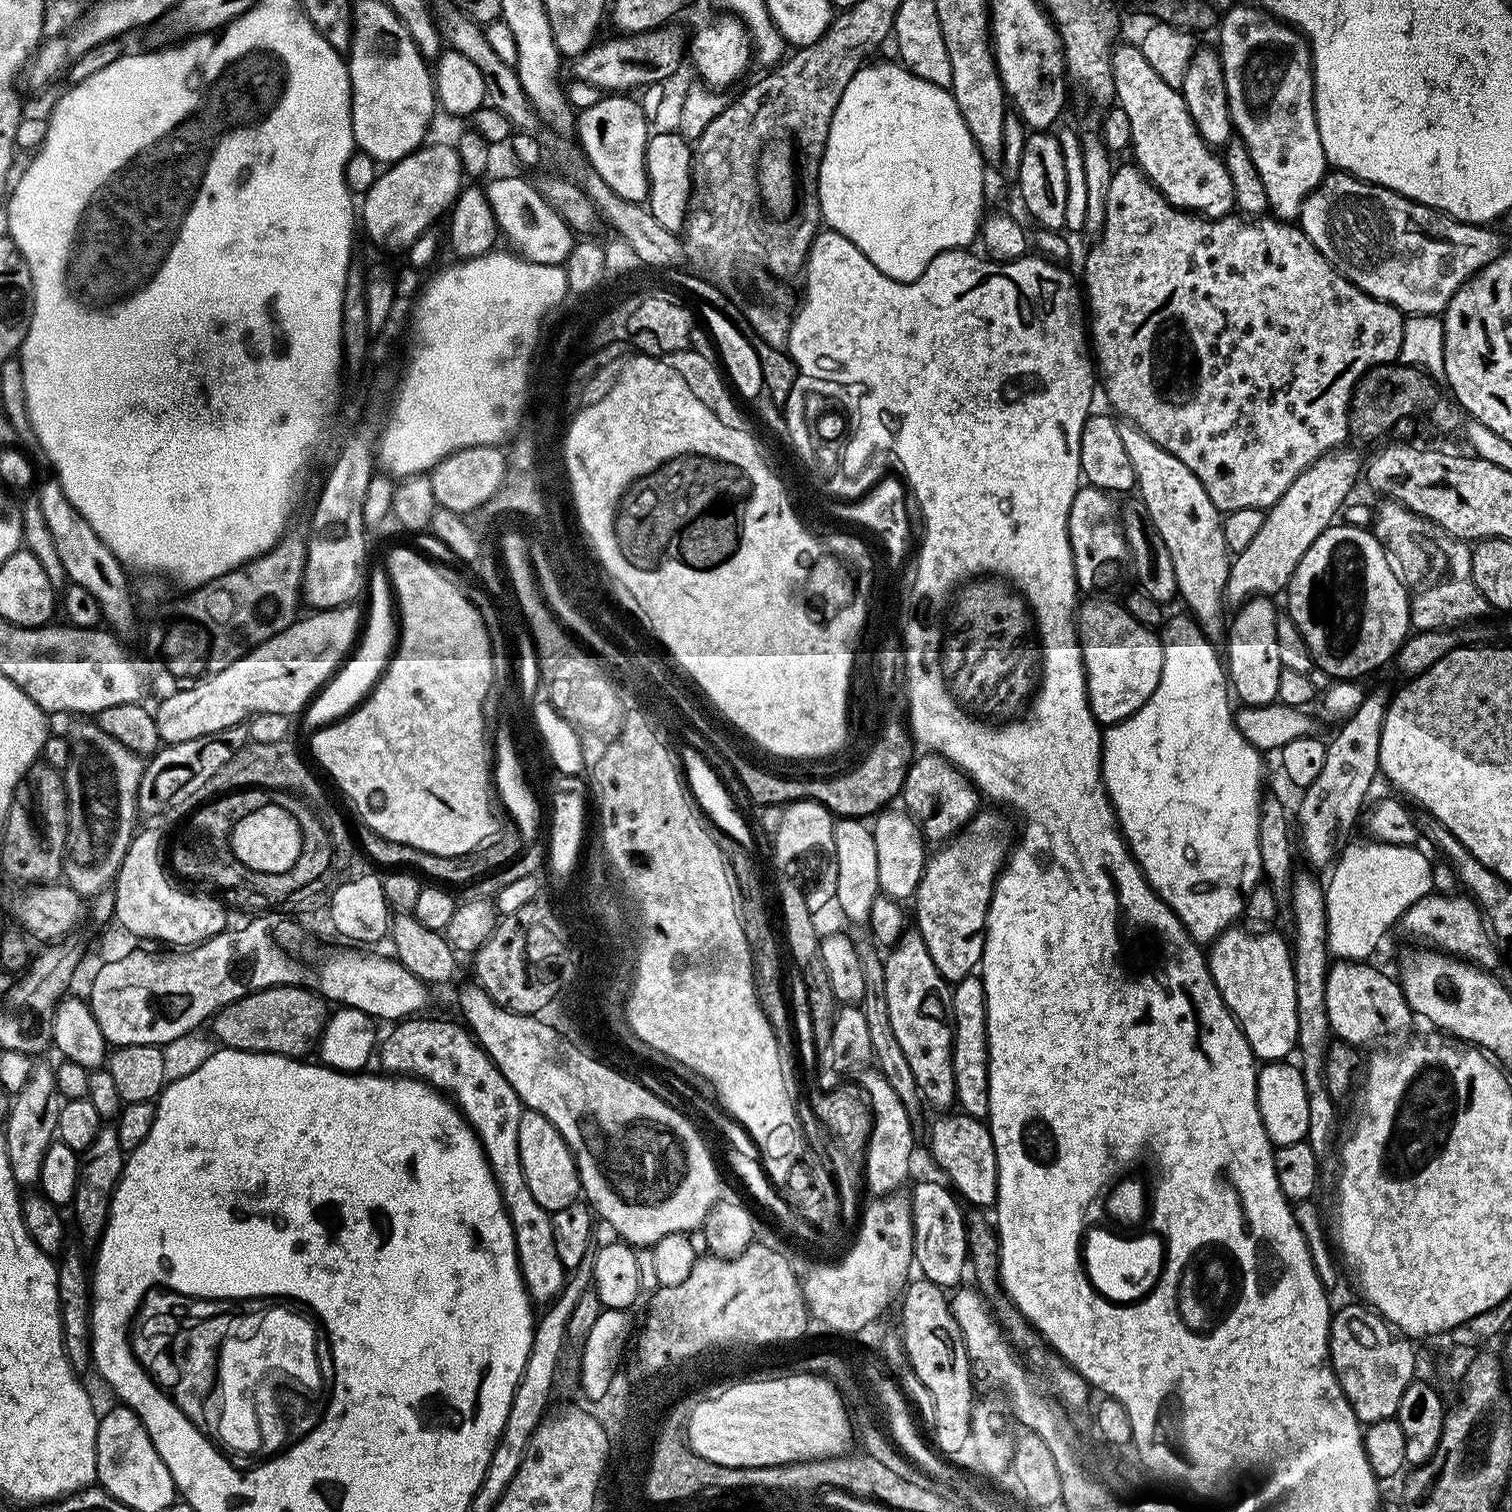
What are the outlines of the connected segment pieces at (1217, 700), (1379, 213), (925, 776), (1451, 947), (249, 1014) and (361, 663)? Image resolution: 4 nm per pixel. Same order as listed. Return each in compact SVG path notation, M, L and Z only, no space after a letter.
M1169 615L1159 633L1160 645L1164 648L1162 674L1158 678L1158 686L1154 694L1134 714L1116 724L1109 724L1103 729L1104 749L1100 755L1100 771L1104 773L1104 789L1112 800L1112 808L1116 811L1116 821L1128 842L1128 849L1136 859L1136 864L1144 877L1148 879L1148 887L1161 896L1166 906L1170 906L1173 917L1184 923L1189 936L1201 946L1211 945L1226 929L1233 927L1245 915L1248 896L1262 880L1262 858L1258 854L1258 822L1260 821L1260 801L1264 788L1265 757L1242 734L1236 725L1234 704L1230 699L1228 673L1222 663L1222 656L1216 653L1217 645L1207 640L1203 630L1196 625L1191 615Z
M1339 170L1329 171L1322 183L1304 199L1298 226L1351 284L1408 316L1443 313L1458 289L1504 250L1502 238L1494 228L1462 223L1396 191Z
M920 755L913 759L910 770L906 774L902 793L902 801L904 800L905 804L903 807L916 821L925 841L947 842L972 821L981 807L982 796L976 785L945 756Z
M1429 894L1423 896L1414 906L1407 908L1402 917L1402 925L1413 936L1414 939L1429 940L1433 949L1447 952L1449 956L1463 958L1485 970L1491 969L1497 963L1498 953L1496 945L1490 939L1490 933L1485 925L1483 916L1480 915L1480 906L1475 900L1464 894L1453 894L1442 896L1439 894Z
M282 984L278 988L263 988L261 992L252 992L226 1006L216 1013L210 1029L225 1048L304 1058L311 1048L313 1051L319 1045L329 1015L329 1005L320 993L303 986Z
M388 599L376 600L370 606L370 614L366 616L366 623L364 626L364 633L360 642L362 646L360 652L357 652L345 661L345 664L326 682L323 688L318 692L317 696L311 701L311 704L305 709L302 719L308 730L315 730L323 727L326 724L339 719L344 715L348 715L353 709L357 707L365 699L368 693L371 692L373 685L377 683L381 673L387 668L388 661L396 645L396 616L394 613L393 603Z

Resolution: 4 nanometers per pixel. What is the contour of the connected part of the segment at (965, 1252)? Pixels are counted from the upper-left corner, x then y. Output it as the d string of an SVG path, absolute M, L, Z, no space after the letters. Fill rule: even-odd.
M924 1180L910 1192L914 1226L914 1264L918 1272L920 1268L919 1275L923 1279L934 1282L945 1290L952 1290L963 1281L960 1279L963 1278L964 1272L966 1276L966 1267L970 1262L969 1225L964 1224L961 1201L943 1183L941 1184Z

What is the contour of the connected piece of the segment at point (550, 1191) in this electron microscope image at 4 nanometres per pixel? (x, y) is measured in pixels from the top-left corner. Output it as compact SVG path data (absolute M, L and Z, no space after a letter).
M524 1111L522 1122L518 1122L518 1150L522 1158L522 1170L526 1174L526 1186L530 1186L530 1194L534 1194L538 1206L551 1214L562 1210L562 1206L577 1203L582 1189L572 1151L566 1146L560 1131L542 1114Z

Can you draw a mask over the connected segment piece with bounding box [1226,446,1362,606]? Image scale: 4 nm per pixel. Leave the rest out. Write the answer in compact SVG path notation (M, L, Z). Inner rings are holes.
M1341 446L1315 460L1305 472L1298 474L1298 478L1294 478L1294 482L1290 482L1290 490L1286 490L1286 494L1282 494L1282 498L1278 498L1278 502L1274 502L1274 506L1265 511L1262 530L1258 530L1258 535L1250 541L1250 546L1246 546L1246 550L1235 553L1234 559L1228 565L1226 600L1229 605L1239 606L1254 596L1272 598L1275 597L1275 592L1283 593L1287 589L1298 562L1302 562L1302 554L1306 554L1306 550L1310 550L1310 546L1316 541L1318 534L1322 534L1327 528L1332 527L1338 513L1349 499L1347 496L1351 494L1356 479L1358 481L1361 479L1362 460L1360 464L1355 450L1348 447Z

